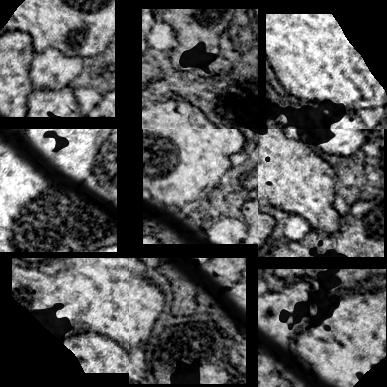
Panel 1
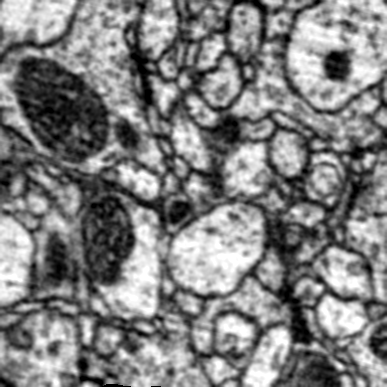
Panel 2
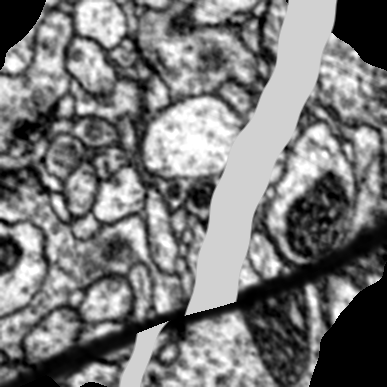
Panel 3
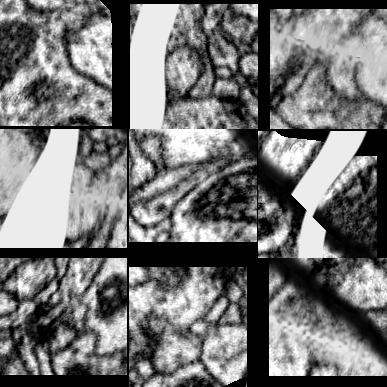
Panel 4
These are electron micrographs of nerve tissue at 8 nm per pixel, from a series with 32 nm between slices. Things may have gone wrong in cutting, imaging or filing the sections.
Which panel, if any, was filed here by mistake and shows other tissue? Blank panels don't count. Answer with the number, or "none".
1

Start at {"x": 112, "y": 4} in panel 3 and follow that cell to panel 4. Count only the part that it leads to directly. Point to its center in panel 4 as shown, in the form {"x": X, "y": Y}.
{"x": 230, "y": 352}

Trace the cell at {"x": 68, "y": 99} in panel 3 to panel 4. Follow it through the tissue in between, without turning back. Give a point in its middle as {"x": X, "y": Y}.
{"x": 227, "y": 90}

